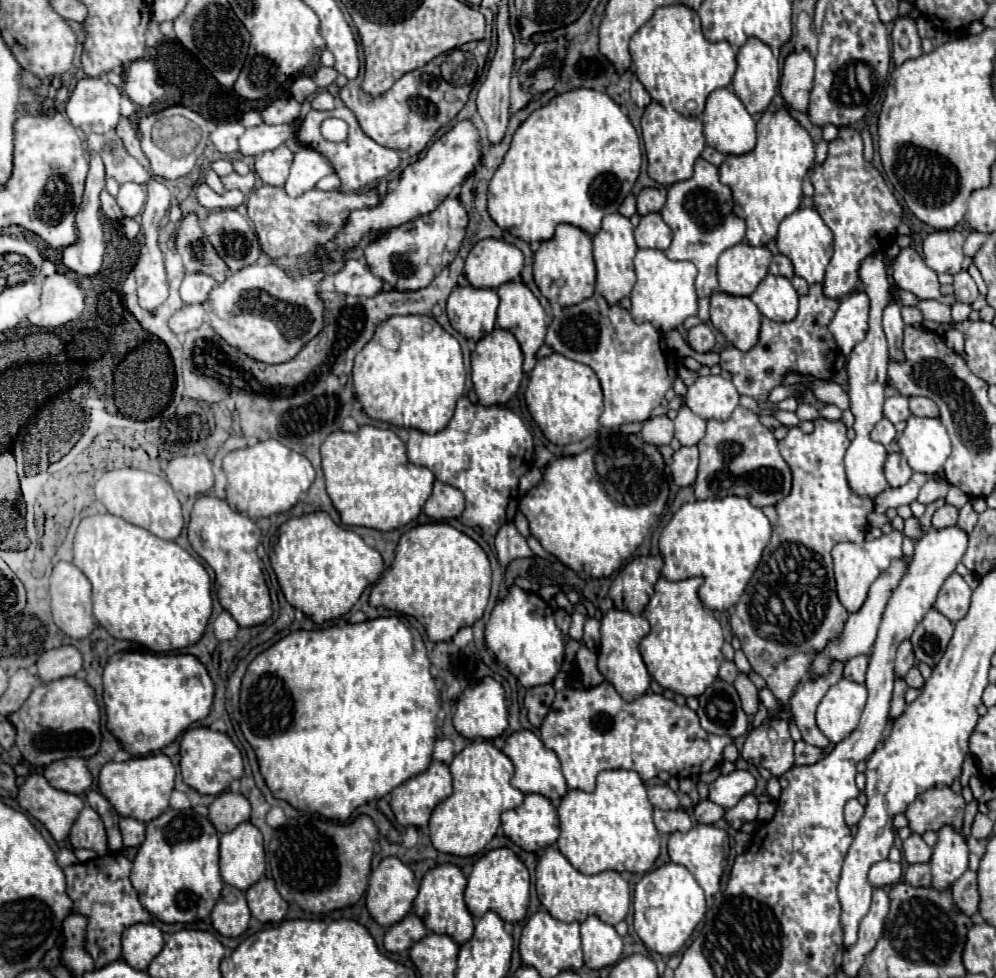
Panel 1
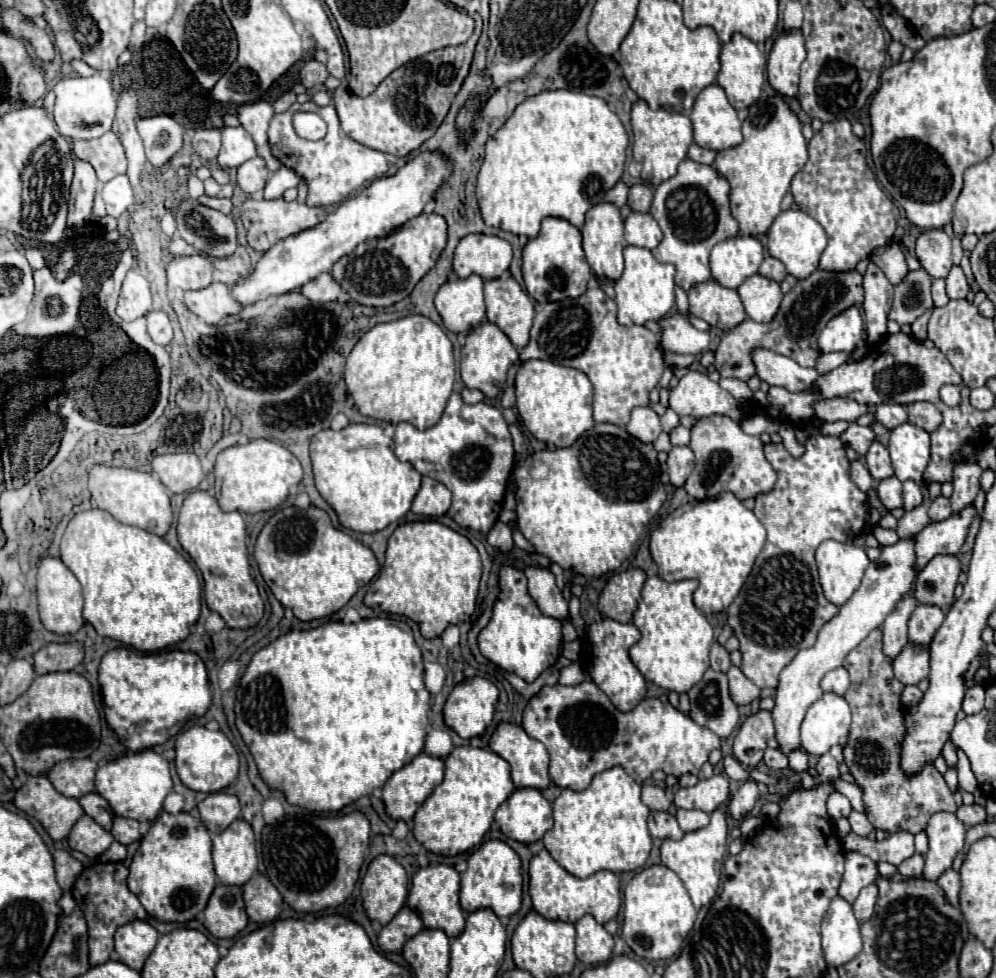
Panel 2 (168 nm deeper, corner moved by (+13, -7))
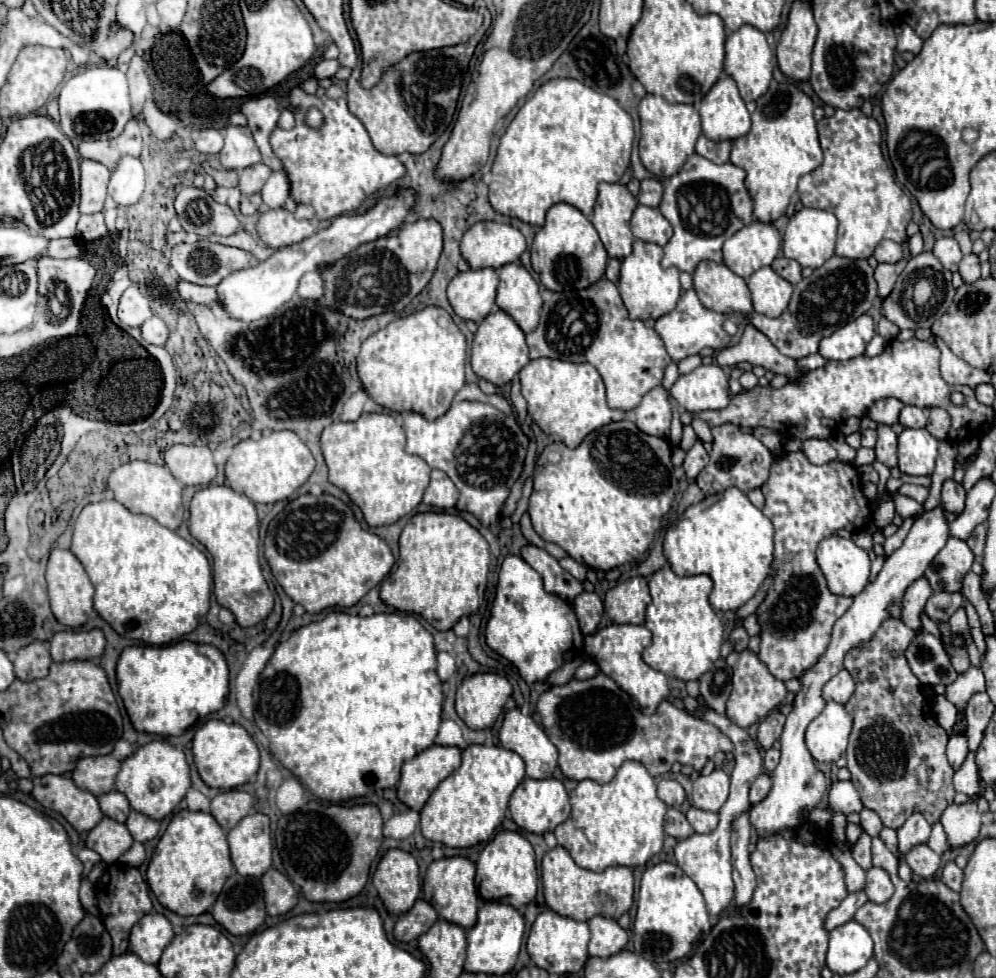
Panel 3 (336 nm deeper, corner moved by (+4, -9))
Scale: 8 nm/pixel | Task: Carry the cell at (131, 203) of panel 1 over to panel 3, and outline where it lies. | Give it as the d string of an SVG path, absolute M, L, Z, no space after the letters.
M121 158L117 170L111 174L109 180L109 194L111 198L121 204L129 206L135 204L145 188L145 172L139 158Z

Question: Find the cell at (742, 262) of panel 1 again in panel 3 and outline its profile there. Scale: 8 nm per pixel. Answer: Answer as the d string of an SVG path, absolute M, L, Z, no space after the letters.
M753 222L723 244L725 266L741 278L749 278L763 266L771 266L779 254L781 236L773 224Z

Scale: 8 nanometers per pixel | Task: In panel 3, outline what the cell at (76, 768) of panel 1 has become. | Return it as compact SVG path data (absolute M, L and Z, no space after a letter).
M95 756L81 758L71 772L71 780L81 788L95 796L111 792L115 784L115 776L121 768L121 762L111 756Z

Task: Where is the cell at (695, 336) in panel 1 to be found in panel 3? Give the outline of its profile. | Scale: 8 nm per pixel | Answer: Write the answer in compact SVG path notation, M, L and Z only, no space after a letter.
M687 290L687 292L681 294L681 300L675 306L675 310L671 310L669 314L661 316L655 322L655 330L663 338L665 348L669 352L669 356L673 358L673 362L679 362L687 356L699 354L703 348L713 348L713 350L725 348L731 340L729 334L723 332L723 328L721 328L721 322L725 318L727 318L725 314L717 314L717 312L711 312L711 310L703 308L697 294L695 294L695 290Z

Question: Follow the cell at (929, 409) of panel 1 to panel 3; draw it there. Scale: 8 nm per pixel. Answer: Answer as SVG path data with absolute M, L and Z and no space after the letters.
M929 408L929 422L927 422L927 430L931 436L935 436L937 440L945 440L947 432L951 426L951 416L947 410L943 408Z

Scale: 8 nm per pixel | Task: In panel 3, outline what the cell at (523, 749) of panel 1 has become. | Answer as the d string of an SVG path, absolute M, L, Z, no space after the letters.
M513 708L505 714L499 730L499 742L503 748L513 750L523 758L529 778L543 780L553 776L557 768L557 748L535 724L535 720L521 714L519 708Z

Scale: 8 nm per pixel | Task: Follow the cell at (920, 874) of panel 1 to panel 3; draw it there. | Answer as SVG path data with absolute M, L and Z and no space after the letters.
M927 844L915 846L915 850L909 850L905 860L911 866L913 874L917 874L921 878L931 878L937 872L937 868L941 866L941 856L935 854Z

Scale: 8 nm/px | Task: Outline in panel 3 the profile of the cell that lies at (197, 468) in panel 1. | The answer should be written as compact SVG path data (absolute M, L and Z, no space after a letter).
M177 444L165 452L165 464L183 486L207 486L217 474L207 446Z

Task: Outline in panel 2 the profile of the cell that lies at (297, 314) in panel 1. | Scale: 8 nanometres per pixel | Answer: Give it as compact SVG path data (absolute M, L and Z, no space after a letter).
M212 282L208 288L186 292L184 302L198 318L208 324L218 324L228 314L240 312L242 308L230 294L230 286L222 282Z

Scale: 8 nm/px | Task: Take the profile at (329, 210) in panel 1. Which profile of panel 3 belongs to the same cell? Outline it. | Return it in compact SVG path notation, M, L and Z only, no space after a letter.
M285 208L265 210L257 220L257 234L269 248L283 248L315 234L317 228L309 220L297 220Z

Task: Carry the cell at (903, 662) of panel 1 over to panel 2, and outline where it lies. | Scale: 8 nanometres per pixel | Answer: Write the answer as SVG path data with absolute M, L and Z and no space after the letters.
M908 594L896 604L896 608L884 620L882 632L884 632L886 656L890 656L890 658L898 656L900 650L904 648L904 644L908 642L908 620L910 620L916 606L918 606L918 600L914 600L914 596Z

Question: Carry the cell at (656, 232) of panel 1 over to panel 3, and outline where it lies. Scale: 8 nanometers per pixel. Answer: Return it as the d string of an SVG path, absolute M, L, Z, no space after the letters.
M637 206L631 218L631 232L637 240L653 242L659 246L665 246L669 238L673 236L671 224L663 218L663 214L657 208L649 206Z

